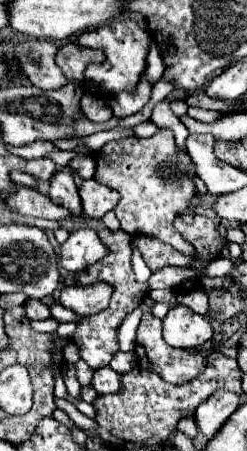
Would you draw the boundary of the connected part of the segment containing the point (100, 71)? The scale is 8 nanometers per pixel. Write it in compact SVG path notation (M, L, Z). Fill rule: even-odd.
M122 19L122 21L114 21L114 25L106 25L94 31L86 31L78 37L78 43L84 47L92 47L92 49L102 49L106 53L106 61L96 65L88 65L84 77L96 85L102 87L104 95L116 95L124 89L132 91L136 87L136 83L140 81L140 73L146 67L146 57L148 57L148 47L150 47L150 35L148 31L144 31L142 27L138 27L138 23L134 23L132 19Z

